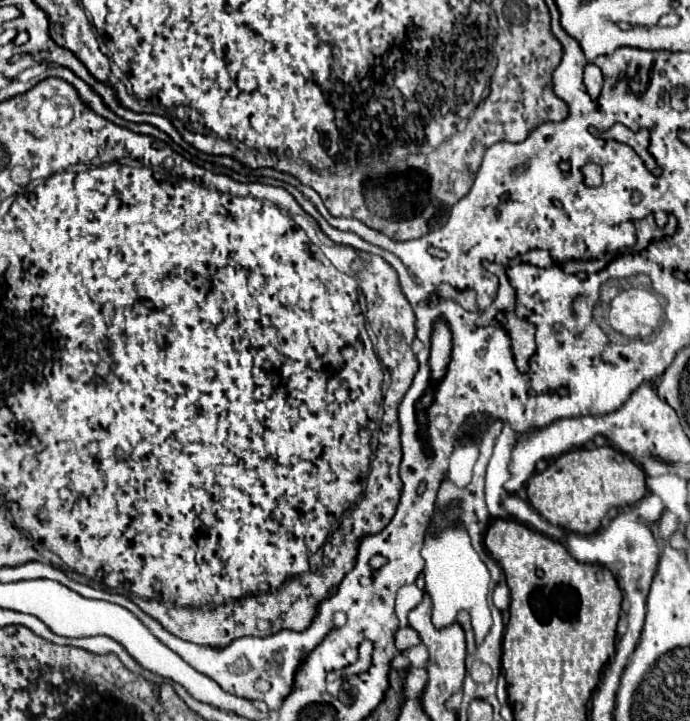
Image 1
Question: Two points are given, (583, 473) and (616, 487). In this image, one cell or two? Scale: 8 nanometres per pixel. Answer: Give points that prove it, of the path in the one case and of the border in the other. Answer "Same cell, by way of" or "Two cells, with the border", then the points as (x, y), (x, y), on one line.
Same cell, by way of (607, 476)

